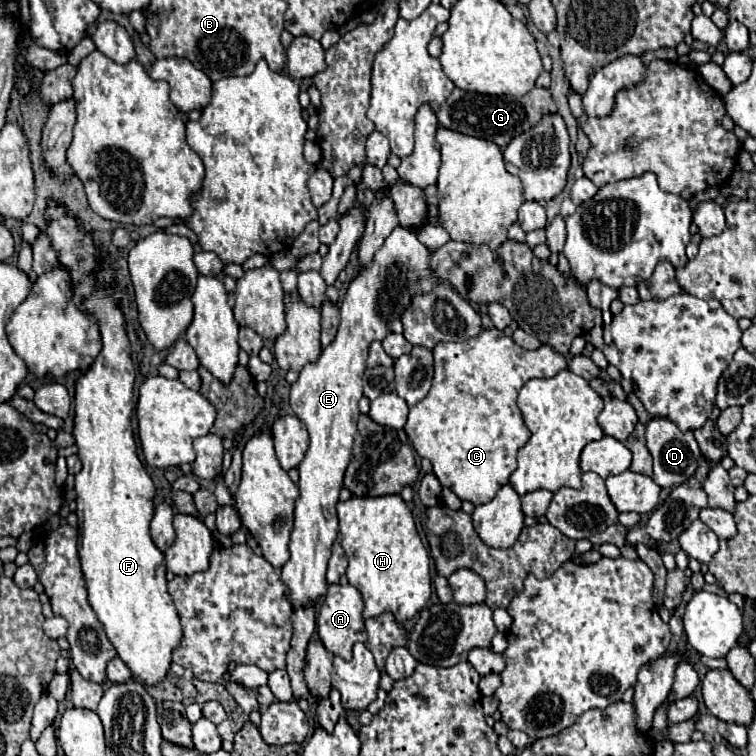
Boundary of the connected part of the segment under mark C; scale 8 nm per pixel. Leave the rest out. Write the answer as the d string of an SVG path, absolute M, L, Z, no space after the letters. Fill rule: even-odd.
M492 327L482 329L478 337L458 343L438 343L434 347L434 381L430 393L410 409L404 431L412 441L412 447L420 457L426 457L438 481L452 489L462 501L474 505L492 501L502 485L508 485L512 471L516 469L516 453L530 439L530 431L516 405L520 387L534 377L552 377L560 369L566 369L568 361L564 355L554 353L550 345L538 349L522 349L504 331Z

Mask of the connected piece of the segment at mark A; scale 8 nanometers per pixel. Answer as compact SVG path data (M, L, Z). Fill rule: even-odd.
M330 585L328 587L328 593L320 605L320 611L318 611L318 617L316 617L316 629L318 629L318 635L324 643L324 647L332 653L332 655L338 655L346 661L350 661L352 657L352 645L356 641L366 641L366 629L364 629L364 619L362 619L362 609L364 609L364 603L362 603L362 597L360 597L360 591L352 585Z

